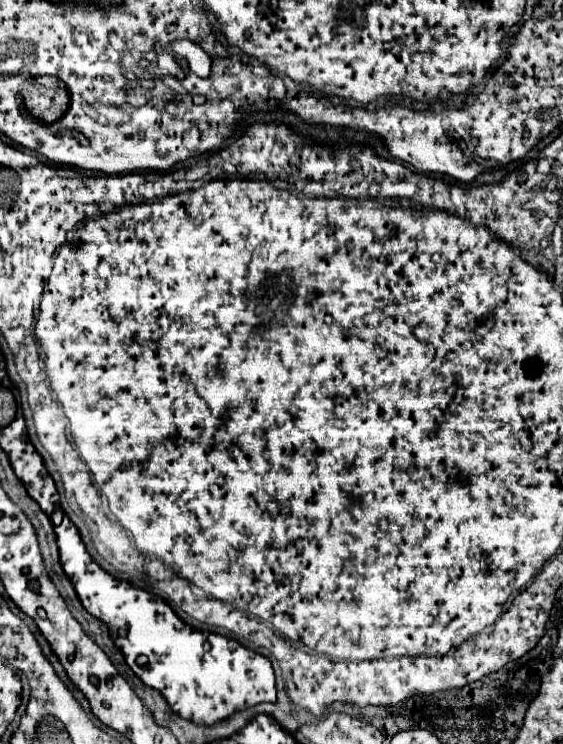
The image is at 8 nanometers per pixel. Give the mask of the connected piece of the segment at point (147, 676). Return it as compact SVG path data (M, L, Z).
M63 517L63 523L59 523L55 527L55 533L57 533L61 565L63 565L65 573L69 575L83 607L93 617L101 619L109 627L111 639L125 655L125 661L133 669L133 673L145 685L157 689L179 717L193 721L197 725L213 725L217 721L231 717L237 709L253 707L253 705L265 703L265 701L275 703L275 675L273 675L271 661L267 657L245 649L235 639L229 639L229 637L223 637L217 633L209 633L209 631L197 631L197 629L185 625L161 597L147 593L147 591L131 585L129 581L111 577L85 551L81 535L79 535L77 527L69 521L69 517Z

